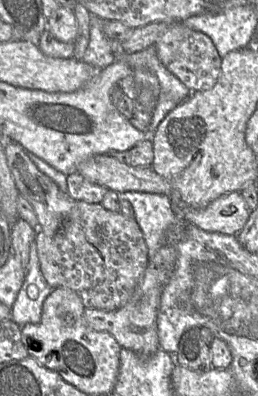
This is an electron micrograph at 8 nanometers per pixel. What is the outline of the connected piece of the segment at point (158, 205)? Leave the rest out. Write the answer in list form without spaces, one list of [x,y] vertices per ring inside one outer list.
[[[125,191],[120,193],[120,197],[133,207],[135,221],[143,233],[150,259],[163,244],[164,235],[175,220],[176,209],[164,194]]]

